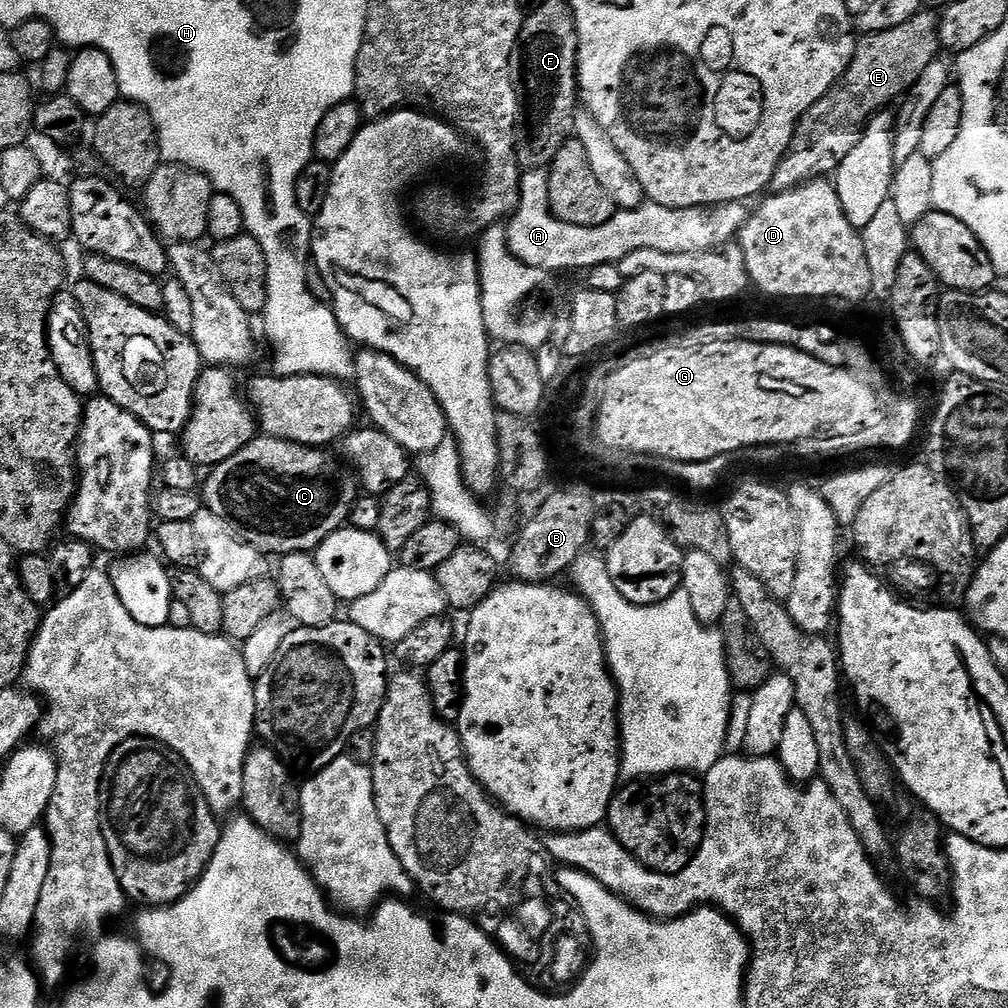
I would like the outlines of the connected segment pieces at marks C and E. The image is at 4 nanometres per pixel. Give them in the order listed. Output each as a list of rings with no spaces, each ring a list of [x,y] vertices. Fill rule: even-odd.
[[[257,435],[255,440],[250,441],[246,446],[242,446],[242,450],[238,450],[238,454],[234,454],[234,458],[226,458],[226,462],[217,464],[207,473],[208,481],[204,484],[204,492],[202,491],[203,503],[206,505],[207,511],[213,512],[218,518],[222,518],[233,529],[239,530],[244,541],[253,544],[260,552],[271,554],[276,558],[289,556],[291,552],[311,553],[326,538],[330,538],[330,534],[334,534],[348,524],[348,515],[358,495],[358,480],[351,467],[343,459],[337,458],[335,460],[328,452],[331,451],[324,448],[311,448],[305,444],[286,442],[282,438],[274,438],[273,436]]]
[[[927,10],[917,12],[906,22],[902,22],[902,26],[861,35],[843,76],[821,100],[814,102],[814,106],[810,106],[810,110],[806,110],[796,123],[792,144],[772,175],[771,191],[785,192],[819,177],[820,167],[832,155],[835,157],[877,112],[885,106],[892,106],[888,104],[894,103],[903,92],[904,95],[911,93],[922,70],[932,60],[937,59],[940,51],[938,20]]]

